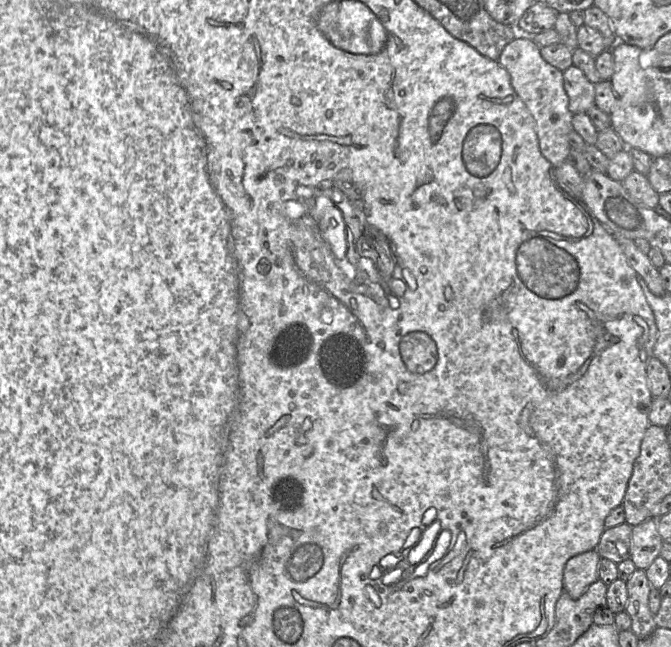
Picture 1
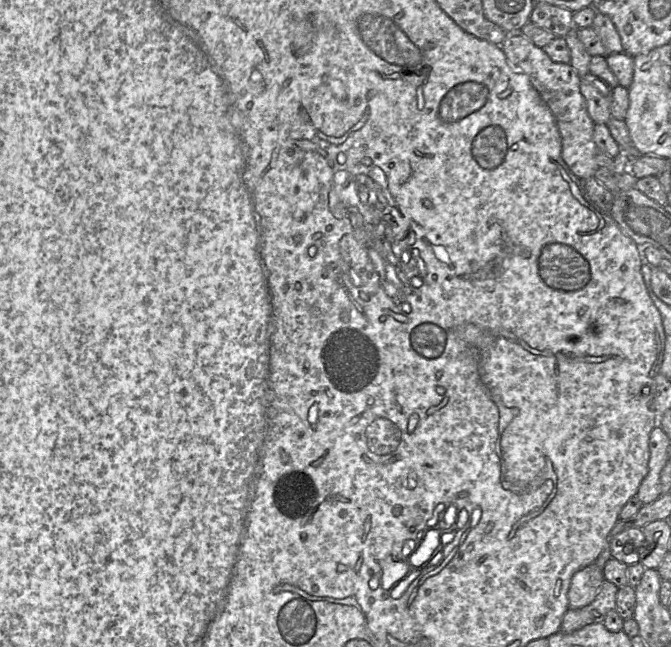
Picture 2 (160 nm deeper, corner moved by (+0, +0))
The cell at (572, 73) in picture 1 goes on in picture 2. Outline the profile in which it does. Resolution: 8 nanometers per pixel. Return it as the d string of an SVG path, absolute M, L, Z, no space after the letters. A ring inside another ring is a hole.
M591 73L580 79L580 92L586 100L588 114L595 124L606 124L612 117L612 89Z

